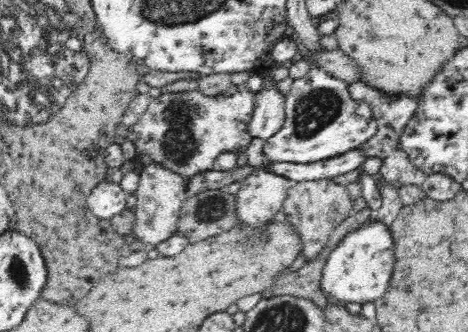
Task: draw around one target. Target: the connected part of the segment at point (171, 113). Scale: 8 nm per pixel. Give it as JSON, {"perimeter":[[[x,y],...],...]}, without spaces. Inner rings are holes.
{"perimeter":[[[246,84],[233,85],[224,93],[214,96],[205,95],[198,90],[160,93],[159,96],[152,97],[138,121],[127,128],[127,139],[134,144],[136,156],[131,160],[125,160],[124,165],[128,166],[128,170],[133,168],[140,173],[146,166],[157,164],[166,170],[172,170],[186,180],[194,178],[196,174],[215,170],[222,154],[234,153],[238,157],[246,153],[248,144],[252,140],[246,127],[252,114],[254,97],[255,93],[250,91]]]}

